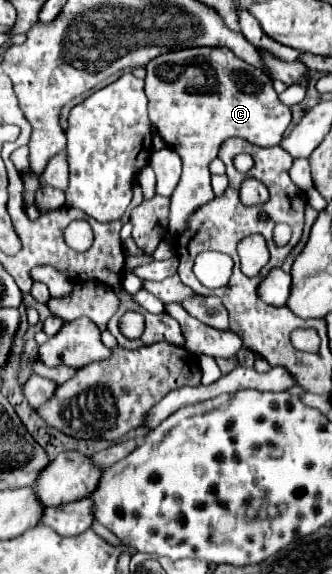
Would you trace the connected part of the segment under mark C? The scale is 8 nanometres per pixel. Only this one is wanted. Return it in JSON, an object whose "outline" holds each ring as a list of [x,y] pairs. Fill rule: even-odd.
{"outline":[[[227,48],[175,50],[157,56],[145,68],[147,68],[145,94],[149,98],[149,118],[155,124],[161,138],[167,142],[167,146],[173,148],[183,160],[181,182],[175,188],[169,206],[169,232],[175,236],[185,228],[185,220],[201,204],[209,202],[215,196],[211,190],[211,178],[209,178],[211,174],[207,166],[213,158],[217,158],[221,144],[237,136],[255,146],[277,146],[291,122],[291,110],[277,98],[273,90],[273,80],[269,76],[265,76],[259,68],[245,64],[241,58],[233,56],[233,52]]]}

